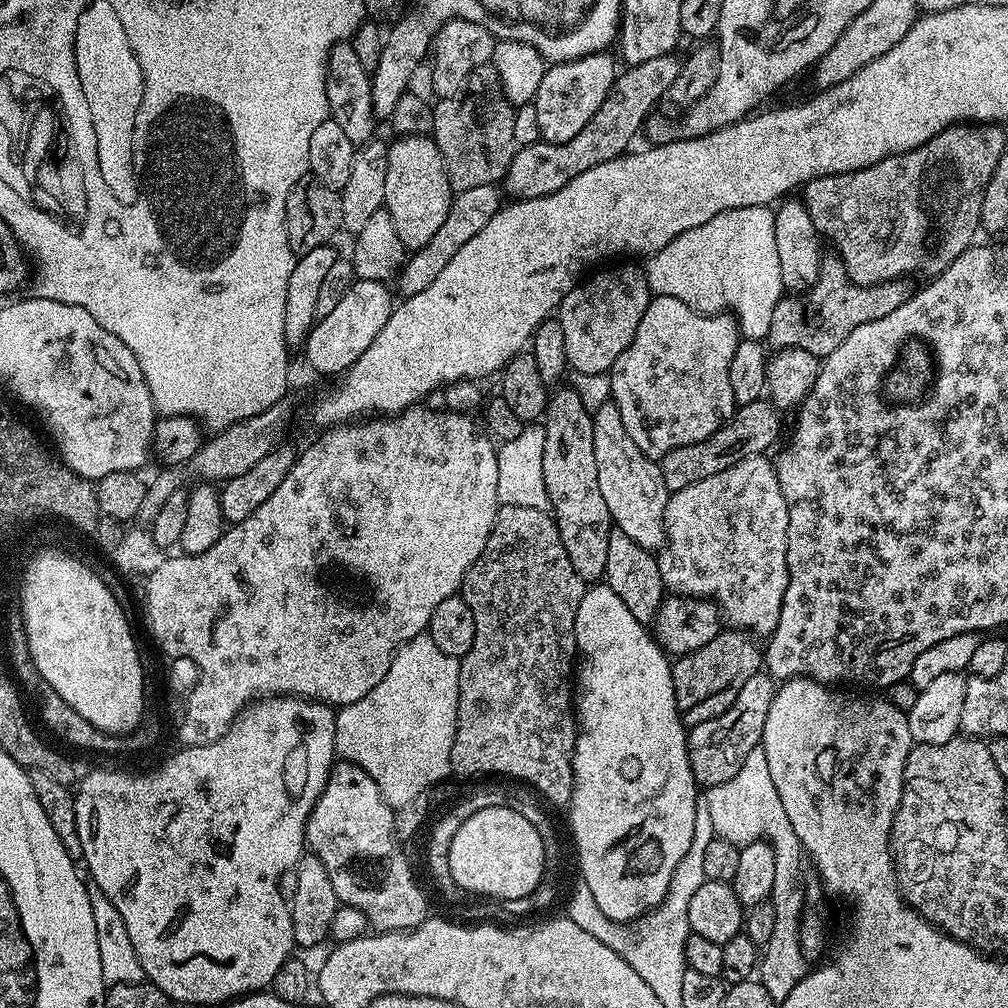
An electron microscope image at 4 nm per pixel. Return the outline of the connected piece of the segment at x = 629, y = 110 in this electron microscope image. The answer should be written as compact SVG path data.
M669 54L625 67L612 83L612 89L606 94L594 118L590 118L590 122L586 122L586 126L582 126L582 130L578 130L578 134L574 134L570 142L541 142L517 147L502 181L503 191L507 195L509 192L513 201L549 196L562 190L566 182L578 178L578 174L625 155L633 147L632 139L635 138L636 131L639 128L641 131L648 117L653 115L655 108L652 107L656 103L659 105L666 90L674 86L674 78L680 76L681 63L679 55L676 57L676 54Z

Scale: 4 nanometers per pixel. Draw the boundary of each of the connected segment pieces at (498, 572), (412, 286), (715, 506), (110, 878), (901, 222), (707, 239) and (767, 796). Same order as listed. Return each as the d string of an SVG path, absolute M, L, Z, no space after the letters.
M505 504L498 510L498 514L494 518L494 530L490 530L490 538L486 542L486 546L482 550L482 554L478 558L478 562L474 562L474 566L470 566L470 570L466 570L466 578L462 582L459 595L464 597L466 606L470 606L470 610L474 610L474 646L470 646L470 650L460 660L460 677L458 678L458 714L456 715L456 737L452 743L450 750L450 762L452 763L452 772L460 776L476 776L479 772L497 772L500 776L513 776L516 780L525 780L528 784L533 784L546 799L552 804L567 805L572 799L572 783L576 780L572 773L572 755L574 754L574 746L576 745L576 733L578 731L578 721L574 711L574 665L578 660L576 650L576 635L574 634L574 622L578 614L578 602L582 602L584 597L584 589L586 581L578 578L578 574L574 574L574 566L570 566L570 558L566 554L566 546L562 546L562 538L556 529L555 519L548 512L542 510L534 510L530 506L514 506L513 504Z
M494 184L474 186L474 190L462 190L453 195L450 214L446 214L446 222L442 222L438 234L434 234L426 246L415 249L405 259L404 267L398 273L404 296L413 296L418 294L418 290L426 290L426 286L430 286L430 282L442 274L446 262L450 262L450 258L454 258L454 254L458 254L458 250L462 250L462 246L466 246L466 242L470 242L470 238L474 238L474 234L478 234L478 230L482 230L482 226L486 226L494 214L498 214L502 206L500 196L502 197L501 189Z
M767 455L751 456L750 458L742 458L742 462L738 462L734 466L730 466L730 470L722 470L722 474L714 474L710 478L702 478L702 482L694 482L694 486L686 486L682 490L671 493L668 498L668 505L664 511L664 546L659 553L660 573L664 579L664 587L669 593L677 596L700 596L703 600L712 600L720 614L723 623L732 630L743 630L756 638L767 638L772 635L772 631L778 626L778 614L782 614L782 598L786 594L786 586L788 585L788 567L786 566L786 550L788 549L788 507L786 506L786 498L782 498L782 486L778 482L778 474L776 473L775 463L769 459Z
M270 696L253 700L245 706L222 738L202 746L181 747L181 752L174 753L161 768L156 768L153 772L111 772L108 768L100 768L97 772L90 773L85 780L83 777L79 781L74 795L78 838L82 841L82 864L88 867L87 875L90 880L92 875L91 883L99 892L106 894L106 898L114 902L118 914L122 914L122 922L126 922L130 942L134 942L134 954L138 954L138 962L142 962L145 977L177 1005L223 1006L237 996L267 989L282 962L286 962L293 955L292 948L294 949L296 939L292 929L292 914L289 901L280 893L280 879L287 872L289 875L300 857L305 855L306 822L337 759L335 725L336 712L329 705L319 704L316 700L306 700L302 696Z
M965 122L963 124L951 124L949 128L942 130L934 138L930 138L930 142L926 142L914 150L888 156L882 162L874 162L870 166L859 168L853 172L843 172L833 176L819 176L803 185L802 199L808 213L814 218L814 226L825 241L832 240L833 246L837 248L833 249L838 253L840 259L844 261L844 268L848 272L848 277L852 279L853 284L865 286L886 284L889 280L912 278L915 272L925 272L925 277L928 278L938 276L951 266L954 258L958 258L958 254L962 254L965 250L972 247L977 239L976 232L979 233L981 231L982 198L986 194L986 186L990 182L990 174L994 174L994 166L998 166L998 158L1002 158L1002 154L1006 150L1004 132L1000 128L1003 127L999 123L973 124Z
M746 206L714 214L710 222L702 222L702 226L694 226L694 230L678 234L674 242L647 257L646 273L650 292L658 296L678 298L678 302L690 306L695 312L729 312L736 317L743 339L764 340L774 318L774 306L778 306L780 297L786 292L782 282L782 266L778 264L778 245L774 238L775 217L776 213L771 207Z
M763 747L750 750L746 762L742 762L742 767L738 769L738 774L707 789L706 797L713 830L719 839L737 846L766 840L774 850L774 890L770 899L778 918L774 921L774 934L770 934L770 942L763 945L758 956L758 979L762 986L766 986L766 990L770 990L770 998L782 1001L810 971L809 957L804 955L800 945L800 925L806 915L804 880L800 877L804 868L800 865L802 849L798 834L794 834L794 826L790 826L790 818L782 807L782 798L778 798L778 790L774 790L774 781L770 779L770 766L766 766Z

